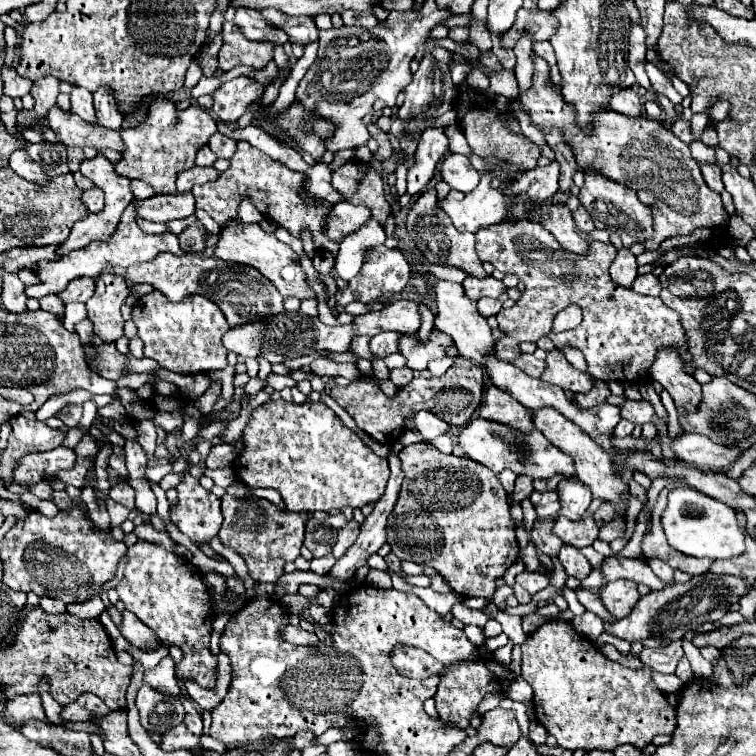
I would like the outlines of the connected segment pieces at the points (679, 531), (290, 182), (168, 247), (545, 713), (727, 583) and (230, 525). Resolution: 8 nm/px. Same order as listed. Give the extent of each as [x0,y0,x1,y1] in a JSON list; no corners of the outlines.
[[661,486,745,560],[193,140,339,256],[25,222,185,298],[521,620,675,752],[605,572,745,642],[217,494,305,582]]

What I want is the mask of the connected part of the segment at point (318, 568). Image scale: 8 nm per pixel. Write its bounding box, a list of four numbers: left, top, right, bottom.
[311,554,335,574]

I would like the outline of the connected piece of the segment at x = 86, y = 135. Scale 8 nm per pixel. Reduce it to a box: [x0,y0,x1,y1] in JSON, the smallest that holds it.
[47,108,125,152]

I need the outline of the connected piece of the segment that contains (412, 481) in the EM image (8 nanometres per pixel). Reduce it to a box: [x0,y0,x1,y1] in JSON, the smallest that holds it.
[387,444,519,598]

